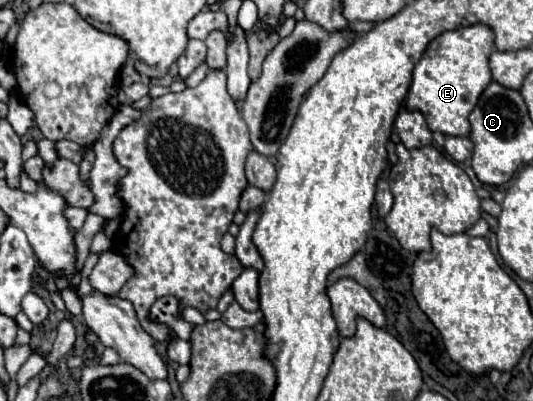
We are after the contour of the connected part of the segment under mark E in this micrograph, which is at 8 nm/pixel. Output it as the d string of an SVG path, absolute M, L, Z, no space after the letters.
M472 24L436 36L412 72L412 84L406 96L408 110L420 110L432 132L448 136L468 136L468 114L474 110L480 94L492 82L488 58L494 48L494 32L486 24Z

